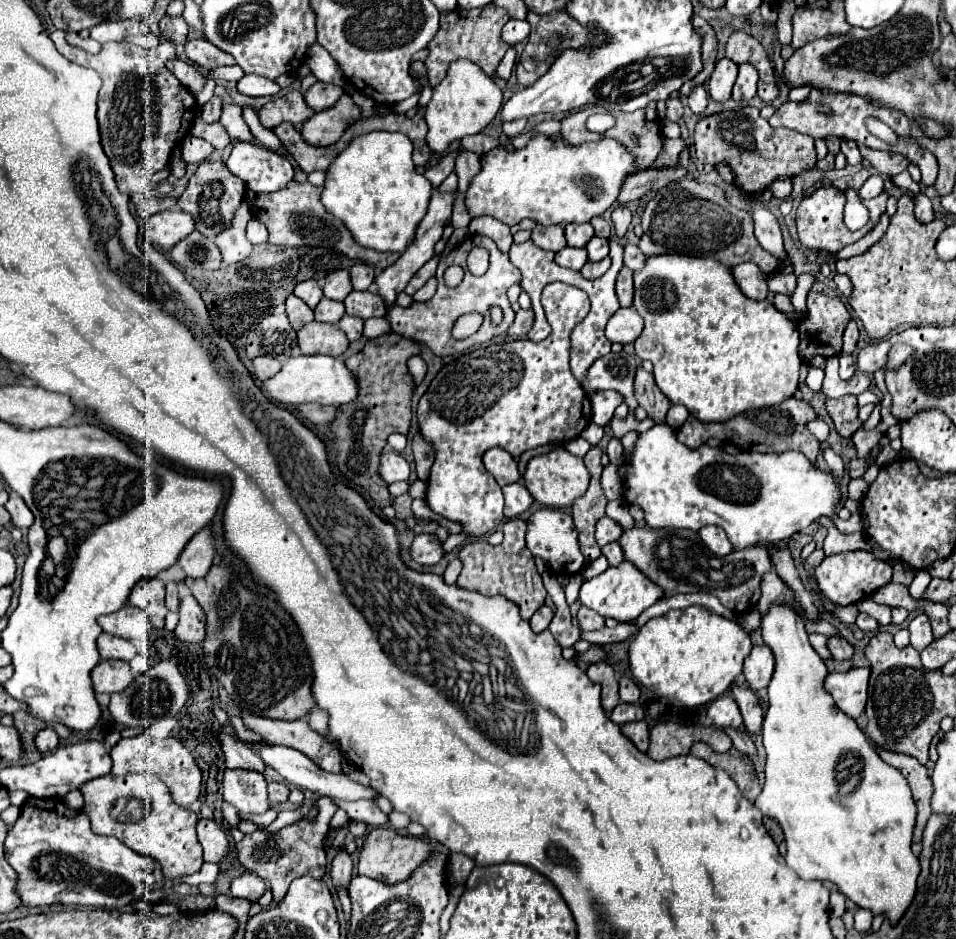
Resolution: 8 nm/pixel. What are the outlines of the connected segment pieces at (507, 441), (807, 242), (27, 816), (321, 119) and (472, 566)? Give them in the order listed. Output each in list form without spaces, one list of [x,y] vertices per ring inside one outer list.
[[[552,282],[542,292],[542,306],[552,326],[552,334],[546,340],[532,342],[526,338],[476,348],[448,362],[438,372],[438,376],[432,380],[430,388],[418,402],[416,416],[420,424],[420,434],[426,442],[432,444],[436,452],[434,466],[428,478],[426,502],[436,514],[460,522],[464,532],[468,532],[474,538],[494,532],[504,520],[502,490],[495,478],[486,472],[482,464],[482,454],[494,446],[508,450],[512,456],[520,456],[522,452],[542,444],[550,442],[566,444],[570,440],[576,440],[592,420],[590,398],[586,396],[584,388],[576,382],[568,366],[570,330],[588,314],[590,300],[586,292],[582,292],[576,286]]]
[[[820,186],[812,196],[804,198],[798,206],[796,212],[796,224],[798,224],[798,238],[800,244],[808,250],[828,250],[828,252],[840,252],[846,244],[852,244],[856,240],[860,240],[862,236],[866,236],[878,222],[878,218],[886,212],[886,200],[888,200],[888,192],[882,190],[880,196],[868,200],[868,210],[870,210],[870,220],[864,228],[850,232],[844,222],[842,222],[842,212],[844,212],[844,202],[846,196],[842,190],[834,188],[834,186]]]
[[[30,796],[22,804],[20,816],[6,836],[6,860],[16,870],[16,894],[20,896],[18,908],[40,908],[52,904],[66,906],[104,906],[104,908],[122,908],[132,900],[140,898],[148,888],[162,888],[162,874],[156,860],[140,856],[124,846],[118,838],[98,836],[90,830],[90,820],[82,810],[68,808],[60,798],[36,798]]]
[[[344,94],[332,108],[316,112],[312,118],[308,118],[302,126],[302,136],[312,146],[330,146],[338,142],[344,130],[352,122],[358,122],[360,116],[362,110],[348,94]]]
[[[510,518],[508,522],[504,522],[502,544],[492,546],[486,540],[468,542],[460,550],[460,560],[464,562],[464,568],[460,572],[458,584],[468,590],[478,590],[486,596],[502,594],[520,606],[520,616],[524,616],[524,620],[530,620],[530,616],[545,603],[547,592],[542,583],[542,576],[536,570],[534,556],[526,548],[526,530],[528,524],[522,518]]]

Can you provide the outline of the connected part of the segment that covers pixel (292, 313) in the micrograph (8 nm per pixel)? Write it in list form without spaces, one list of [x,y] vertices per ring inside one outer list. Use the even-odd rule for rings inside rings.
[[[288,296],[286,300],[286,314],[290,318],[290,324],[294,330],[300,330],[304,324],[314,320],[314,312],[310,306],[306,306],[306,302],[302,302],[298,296]]]

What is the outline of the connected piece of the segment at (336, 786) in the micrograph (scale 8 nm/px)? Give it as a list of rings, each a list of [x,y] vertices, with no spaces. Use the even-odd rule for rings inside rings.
[[[248,742],[250,748],[256,748],[256,754],[260,754],[260,758],[270,766],[274,768],[280,776],[286,778],[288,784],[292,786],[300,786],[302,790],[312,790],[316,792],[318,796],[330,796],[334,800],[360,800],[360,798],[374,798],[376,796],[376,790],[372,788],[366,788],[358,782],[352,782],[348,780],[346,774],[332,774],[332,772],[324,772],[322,768],[318,768],[308,756],[304,756],[302,752],[298,750],[292,750],[288,746],[274,746],[274,744],[264,744],[264,742]]]

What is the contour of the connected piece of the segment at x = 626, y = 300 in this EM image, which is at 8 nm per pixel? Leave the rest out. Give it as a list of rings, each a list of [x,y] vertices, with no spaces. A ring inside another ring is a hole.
[[[622,268],[616,280],[616,294],[620,300],[620,306],[632,306],[634,298],[634,280],[632,280],[632,270]]]

